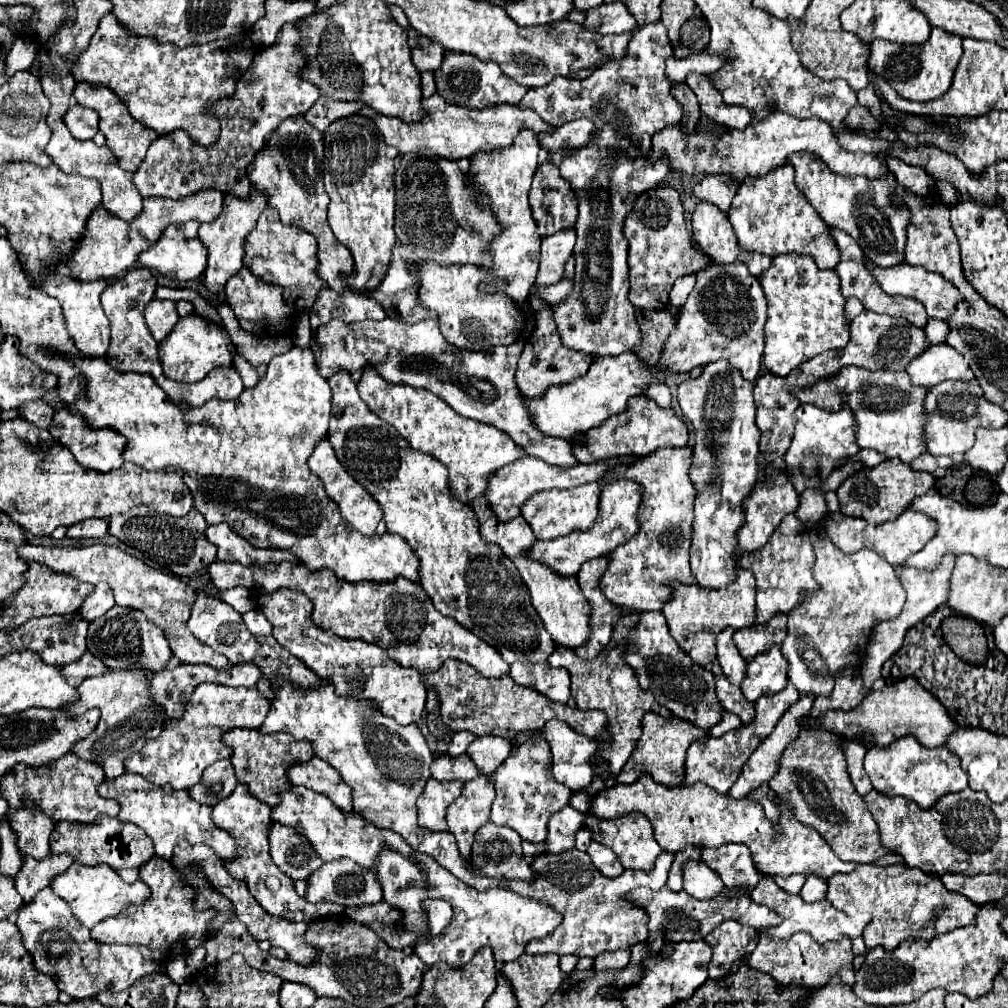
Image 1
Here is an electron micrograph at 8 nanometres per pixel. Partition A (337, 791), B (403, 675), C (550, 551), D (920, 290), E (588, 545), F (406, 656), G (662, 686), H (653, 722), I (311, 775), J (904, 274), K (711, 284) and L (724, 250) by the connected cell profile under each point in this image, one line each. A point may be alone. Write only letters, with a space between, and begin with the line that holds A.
A I
B
C E
D J
F
G
H
K
L

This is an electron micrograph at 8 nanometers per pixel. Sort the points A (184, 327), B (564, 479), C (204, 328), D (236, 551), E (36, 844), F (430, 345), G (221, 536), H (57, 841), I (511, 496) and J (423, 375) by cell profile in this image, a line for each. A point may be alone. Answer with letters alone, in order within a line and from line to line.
A C
B I
D G
E
F J
H

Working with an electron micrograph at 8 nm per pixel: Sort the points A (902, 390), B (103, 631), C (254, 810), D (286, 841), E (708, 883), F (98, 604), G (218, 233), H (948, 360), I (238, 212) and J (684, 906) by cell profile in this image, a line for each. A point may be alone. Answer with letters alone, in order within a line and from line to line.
A
B
C
D
E
F
G I
H
J

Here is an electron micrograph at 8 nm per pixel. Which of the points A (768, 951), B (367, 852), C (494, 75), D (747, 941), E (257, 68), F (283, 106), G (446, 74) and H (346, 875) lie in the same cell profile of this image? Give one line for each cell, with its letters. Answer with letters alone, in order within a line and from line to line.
A
B
C G
D
E F
H

